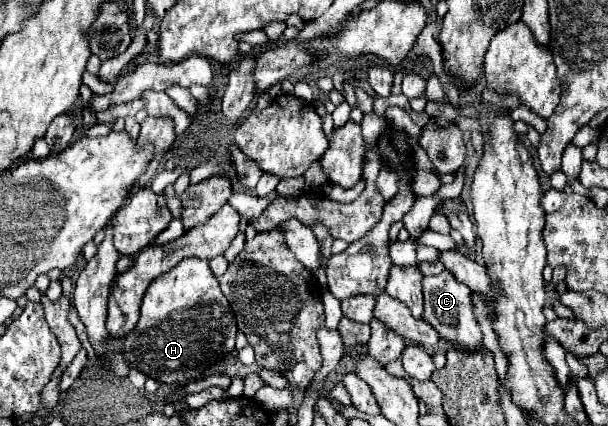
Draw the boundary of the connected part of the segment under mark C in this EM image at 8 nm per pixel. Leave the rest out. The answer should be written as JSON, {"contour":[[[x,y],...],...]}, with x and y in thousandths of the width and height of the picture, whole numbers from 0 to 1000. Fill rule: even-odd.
{"contour":[[[732,631],[722,646],[696,650],[696,692],[699,692],[699,735],[696,735],[696,749],[706,763],[715,768],[722,791],[729,791],[738,805],[748,805],[755,815],[765,815],[765,819],[798,824],[794,805],[791,805],[788,763],[785,763],[785,754],[778,744],[775,678],[768,678],[768,669],[748,660],[748,650],[742,650],[742,641],[735,641],[735,631]]]}

